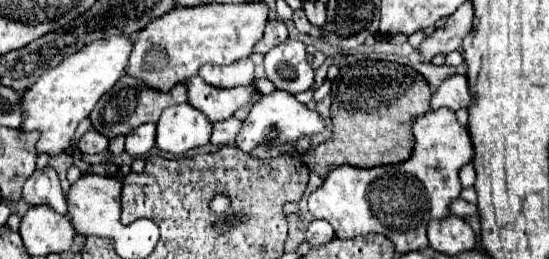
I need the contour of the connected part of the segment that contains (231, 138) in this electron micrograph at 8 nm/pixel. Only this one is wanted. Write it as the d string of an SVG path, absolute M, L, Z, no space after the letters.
M237 118L221 120L221 122L213 124L213 136L211 136L211 142L213 142L213 144L221 144L221 146L235 144L235 138L237 138L239 132L241 132L241 122L239 122Z

